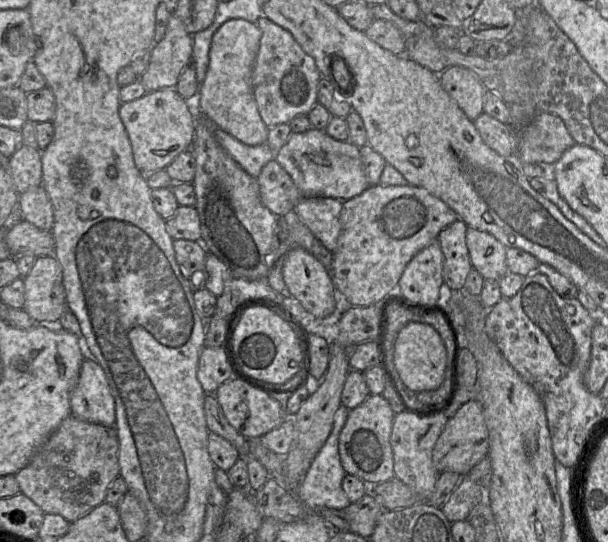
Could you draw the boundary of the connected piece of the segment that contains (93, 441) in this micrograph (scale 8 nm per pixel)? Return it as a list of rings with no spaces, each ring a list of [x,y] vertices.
[[[69,415],[33,455],[30,462],[16,473],[20,493],[31,499],[45,514],[58,514],[72,523],[105,502],[107,489],[120,475],[118,448],[115,425],[113,428],[108,428]]]

